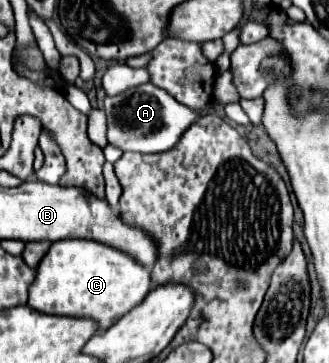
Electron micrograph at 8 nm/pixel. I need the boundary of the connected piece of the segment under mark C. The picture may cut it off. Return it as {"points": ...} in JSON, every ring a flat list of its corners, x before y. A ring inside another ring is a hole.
{"points":[[64,239,64,241,52,243,48,253,40,261,36,279,30,287,28,305,50,315,92,317,100,323,100,333,102,333,108,327,112,327,120,317,124,317,130,309,134,309,140,301,144,301,150,289,152,289,152,273,128,253,114,249,106,243,98,243,94,239]]}

